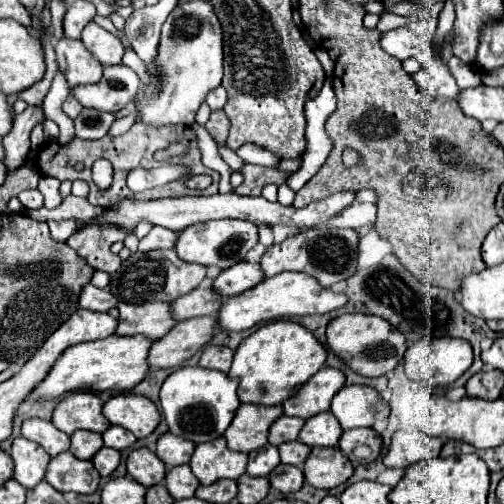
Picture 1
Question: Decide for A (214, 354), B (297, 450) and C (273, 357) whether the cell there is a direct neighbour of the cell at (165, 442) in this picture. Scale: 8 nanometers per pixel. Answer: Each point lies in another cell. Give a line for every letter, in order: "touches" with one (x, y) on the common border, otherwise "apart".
A: apart
B: apart
C: apart

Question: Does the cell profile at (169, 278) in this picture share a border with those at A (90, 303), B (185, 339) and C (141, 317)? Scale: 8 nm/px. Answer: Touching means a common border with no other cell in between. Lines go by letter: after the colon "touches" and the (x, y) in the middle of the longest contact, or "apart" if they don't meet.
A: touches (112, 294)
B: apart
C: touches (143, 302)

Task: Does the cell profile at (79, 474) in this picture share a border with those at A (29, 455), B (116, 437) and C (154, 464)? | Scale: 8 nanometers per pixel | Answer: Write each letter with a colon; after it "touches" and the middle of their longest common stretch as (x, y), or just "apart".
A: touches (46, 467)
B: apart
C: apart

